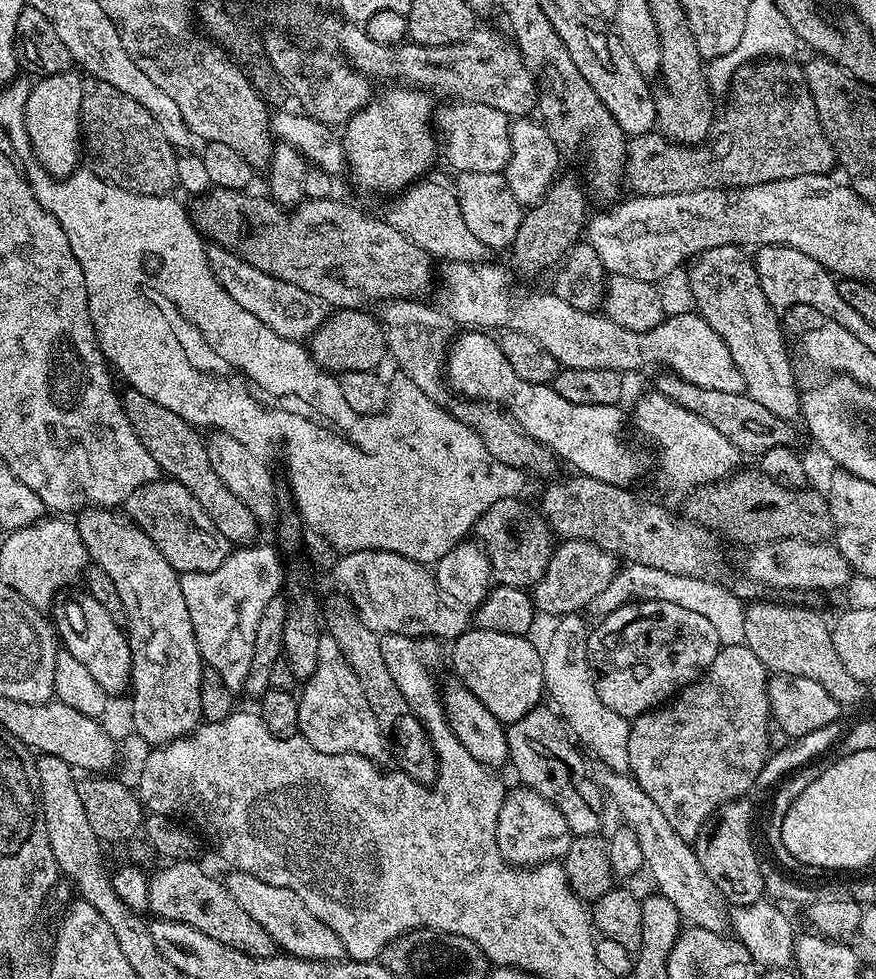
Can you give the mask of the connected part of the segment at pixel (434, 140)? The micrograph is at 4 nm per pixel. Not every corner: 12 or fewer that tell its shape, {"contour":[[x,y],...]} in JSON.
{"contour":[[392,86],[343,125],[347,175],[399,194],[438,160],[429,93]]}

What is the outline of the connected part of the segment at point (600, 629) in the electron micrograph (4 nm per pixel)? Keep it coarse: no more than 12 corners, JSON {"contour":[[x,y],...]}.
{"contour":[[671,602],[624,605],[588,637],[596,693],[641,716],[722,647]]}

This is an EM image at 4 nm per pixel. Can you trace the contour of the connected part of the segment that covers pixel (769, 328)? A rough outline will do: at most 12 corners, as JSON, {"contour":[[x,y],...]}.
{"contour":[[739,244],[687,265],[695,311],[726,342],[744,392],[802,412],[777,309]]}

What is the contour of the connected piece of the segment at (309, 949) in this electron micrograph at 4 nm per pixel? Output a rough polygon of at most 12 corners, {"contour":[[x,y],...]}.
{"contour":[[249,883],[248,912],[281,953],[340,962],[338,934],[294,890]]}

